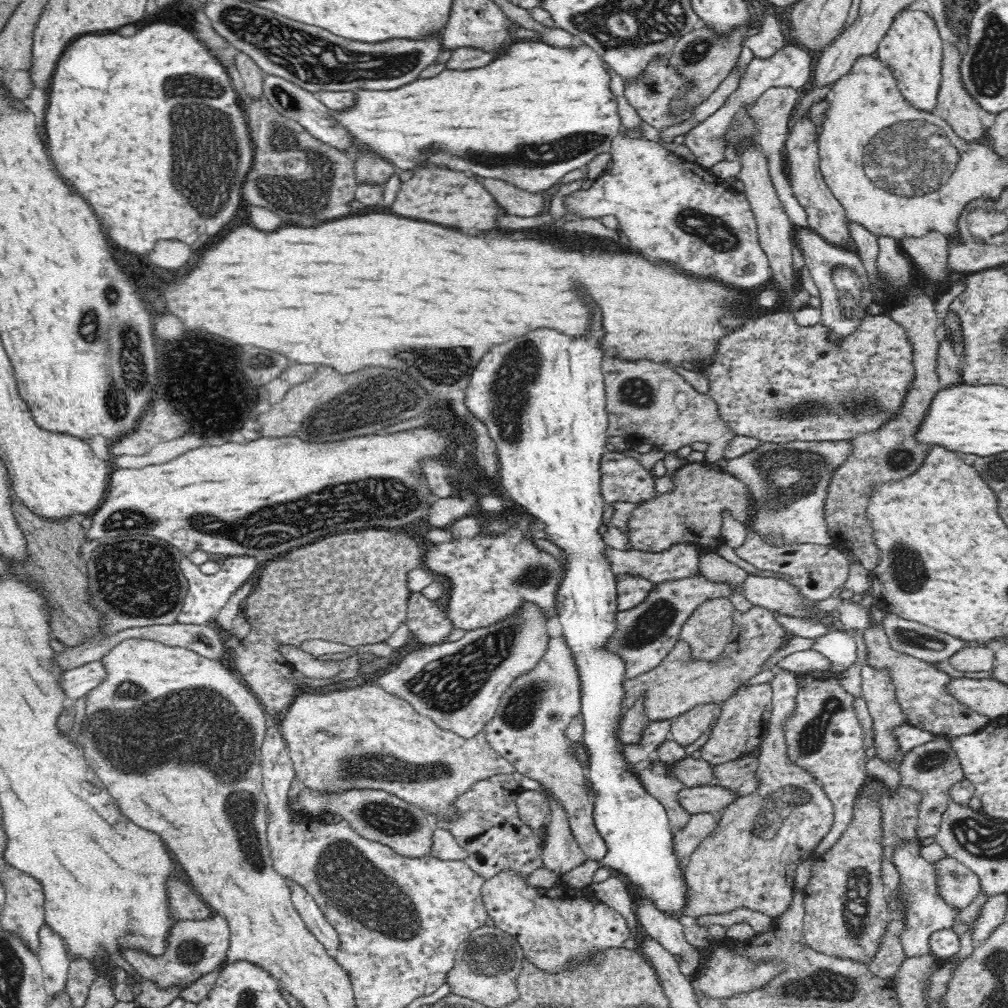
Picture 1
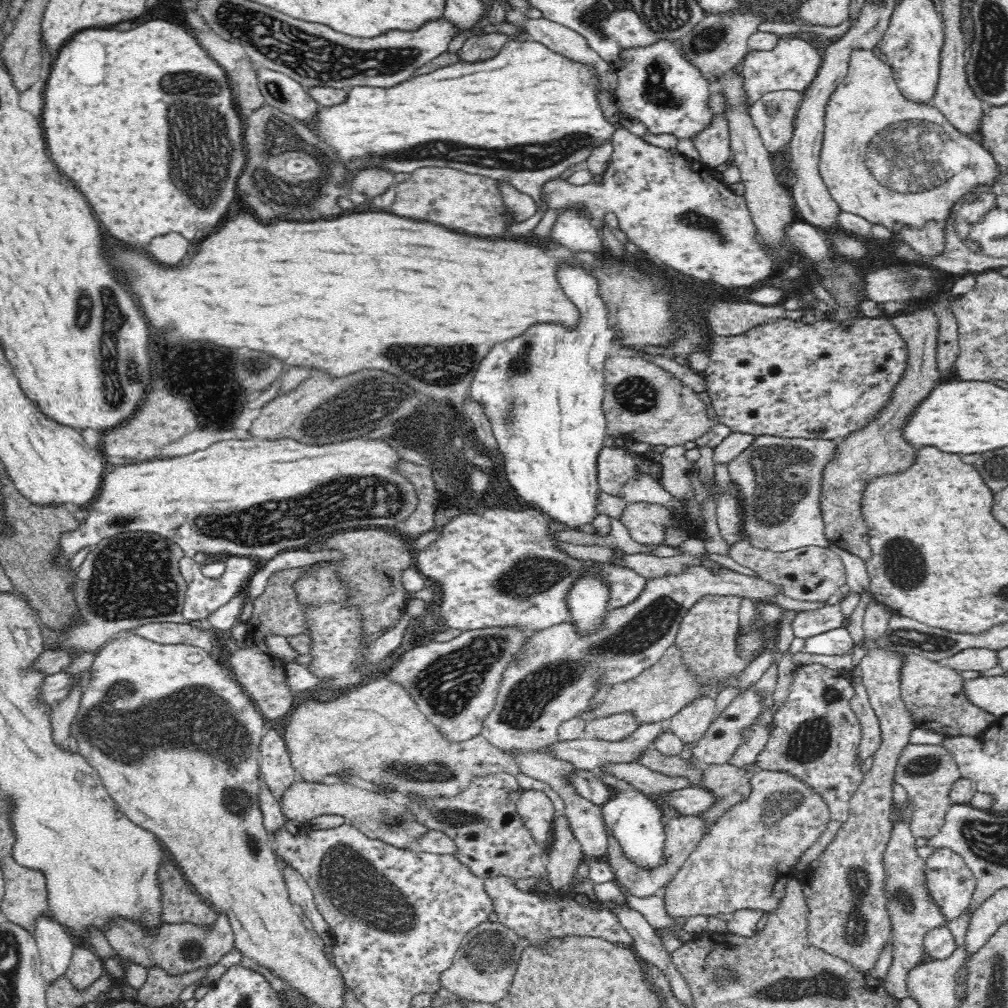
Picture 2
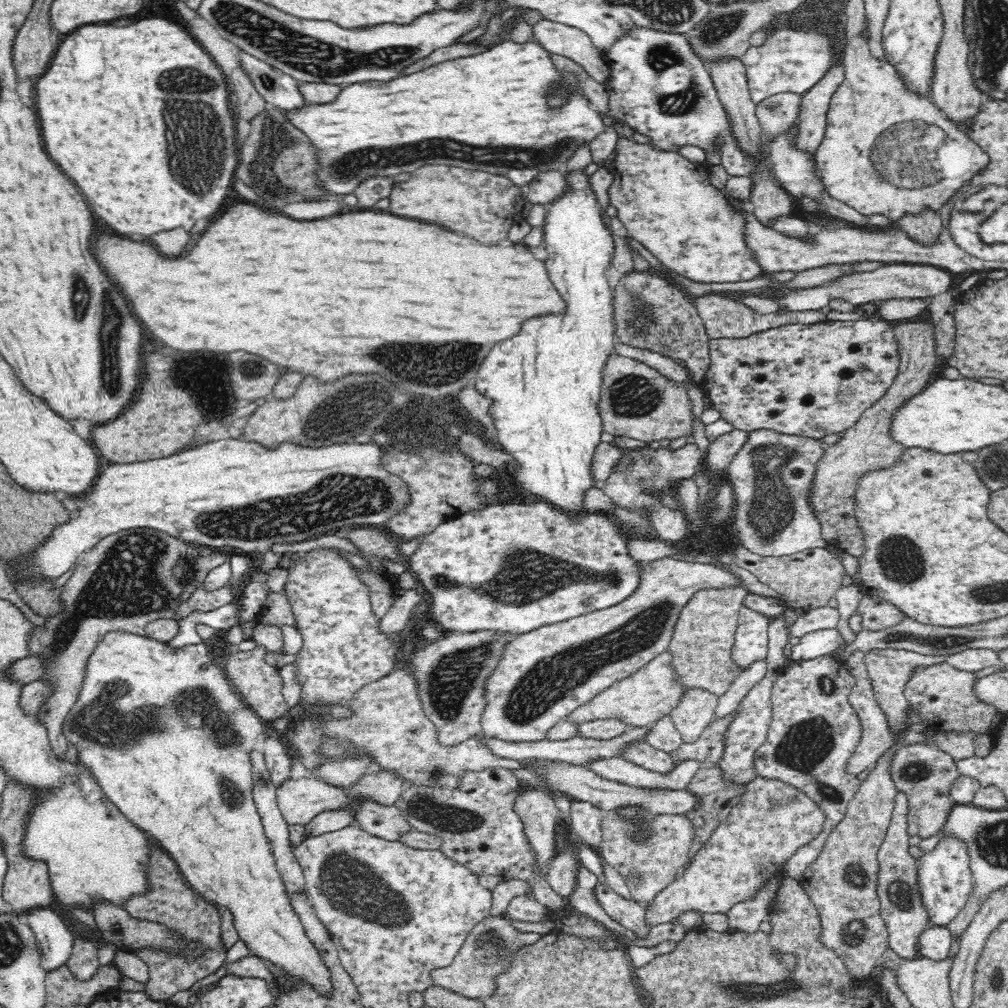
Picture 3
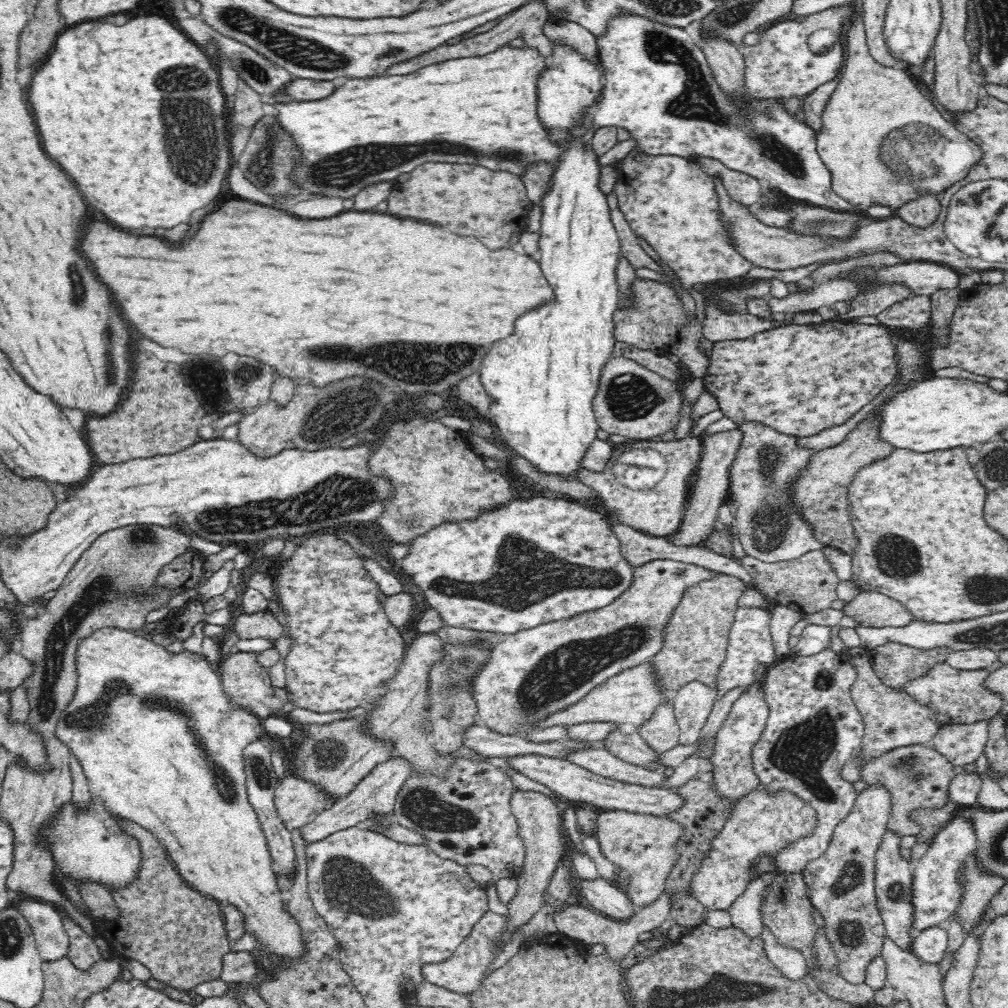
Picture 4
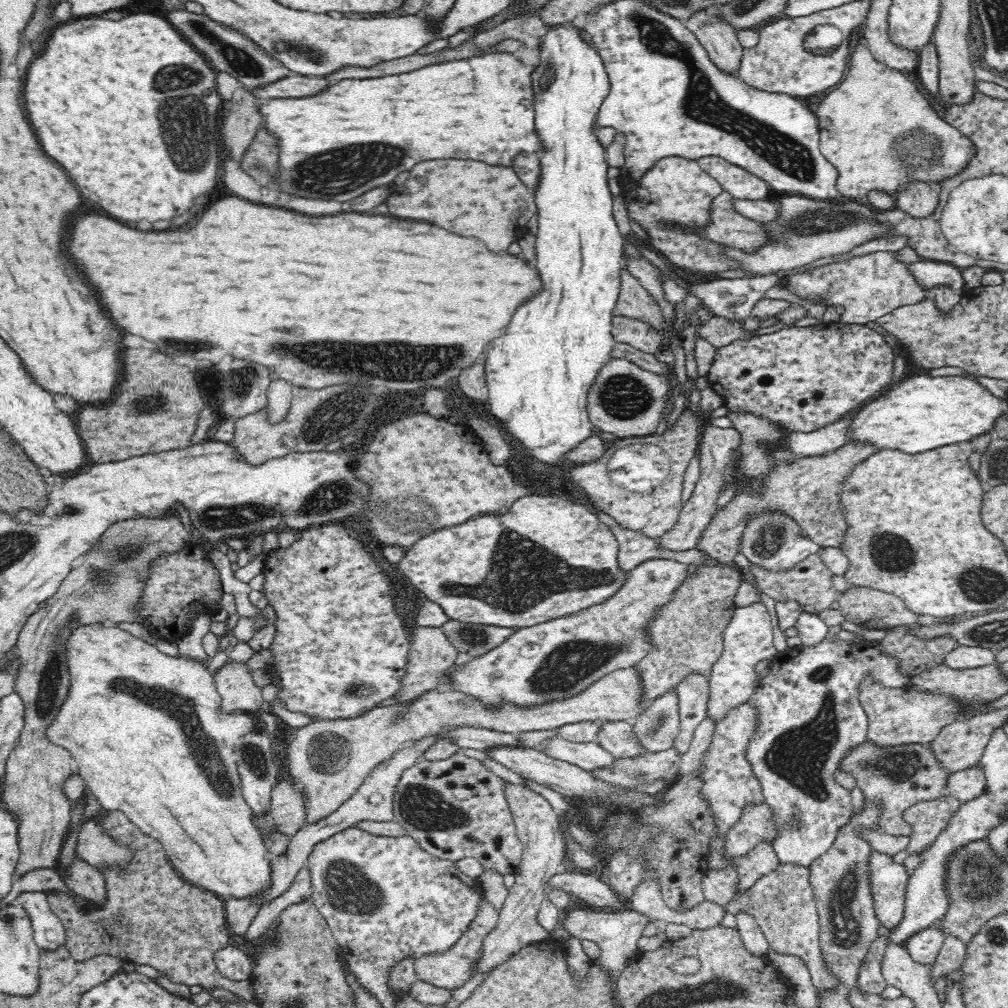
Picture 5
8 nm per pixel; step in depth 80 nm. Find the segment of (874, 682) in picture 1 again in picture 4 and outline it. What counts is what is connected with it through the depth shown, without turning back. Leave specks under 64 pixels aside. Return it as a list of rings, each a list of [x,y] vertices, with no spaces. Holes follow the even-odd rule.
[[[900,642],[880,644],[870,652],[870,661],[879,679],[886,685],[903,690],[908,680],[922,676],[928,669],[944,663],[950,648],[914,648]],[[866,787],[856,797],[852,810],[835,829],[822,856],[803,870],[809,897],[824,919],[824,935],[836,955],[836,973],[851,984],[864,983],[867,966],[882,950],[885,926],[877,908],[874,888],[875,854],[885,834],[890,816],[890,791]]]

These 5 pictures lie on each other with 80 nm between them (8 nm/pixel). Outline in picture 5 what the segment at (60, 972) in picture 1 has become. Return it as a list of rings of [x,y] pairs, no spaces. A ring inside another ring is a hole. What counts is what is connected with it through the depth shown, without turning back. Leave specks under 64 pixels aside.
[[[20,892],[13,904],[19,904],[30,917],[33,937],[39,948],[54,950],[65,944],[65,928],[55,912],[52,912],[45,892]]]

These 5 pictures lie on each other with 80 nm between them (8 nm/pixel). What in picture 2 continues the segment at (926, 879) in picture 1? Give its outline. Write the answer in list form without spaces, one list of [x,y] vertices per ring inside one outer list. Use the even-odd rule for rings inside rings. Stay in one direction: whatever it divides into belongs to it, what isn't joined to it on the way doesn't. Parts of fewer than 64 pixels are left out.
[[[893,784],[893,818],[890,832],[890,840],[884,848],[882,861],[886,871],[884,880],[884,897],[886,897],[886,911],[891,926],[891,940],[893,962],[888,973],[884,976],[883,986],[895,1000],[902,1002],[909,997],[905,979],[907,973],[926,959],[923,940],[926,932],[942,926],[946,926],[946,919],[936,903],[932,903],[932,897],[924,883],[924,859],[916,853],[915,836],[911,833],[909,823],[905,822],[905,810],[910,800],[905,788]]]

